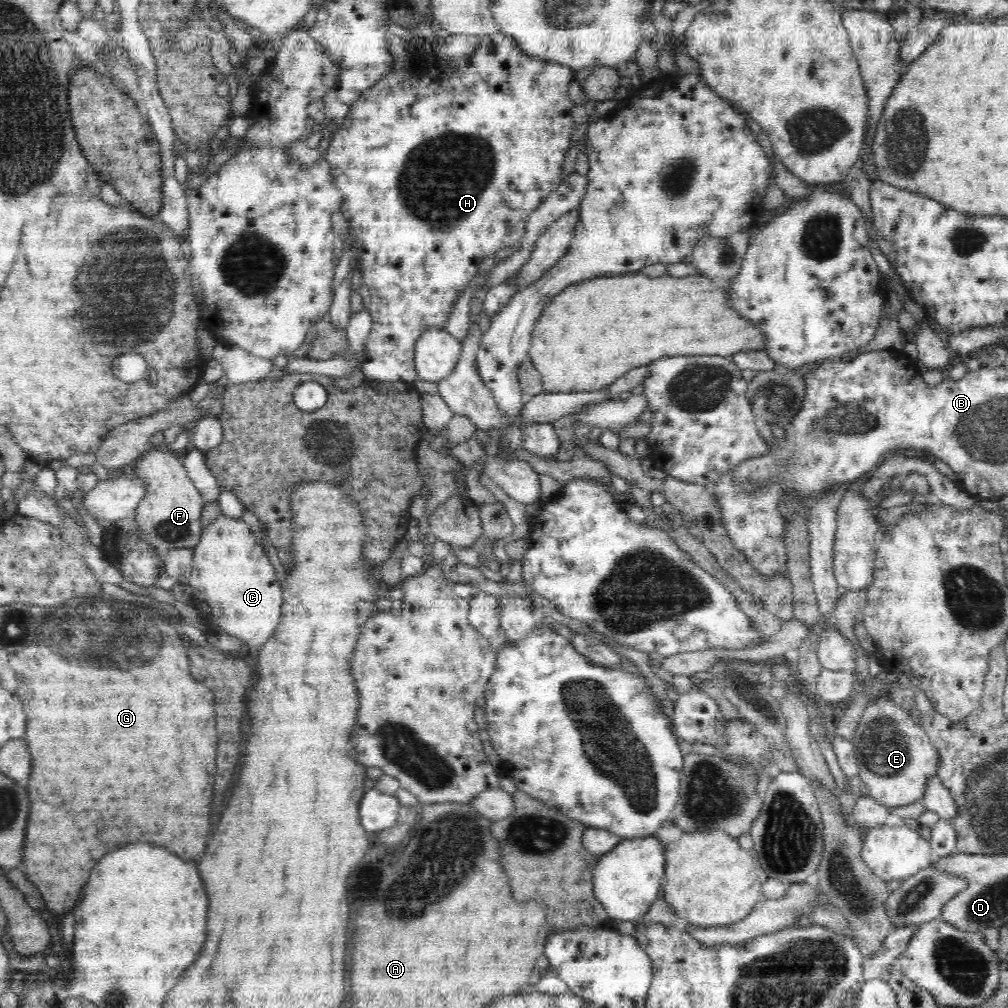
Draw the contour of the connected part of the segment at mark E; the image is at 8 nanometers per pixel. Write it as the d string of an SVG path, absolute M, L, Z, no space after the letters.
M879 695L871 700L863 710L860 725L855 733L848 738L852 743L859 768L858 776L868 789L867 794L886 806L904 806L912 801L920 801L928 778L934 777L939 761L938 751L929 743L925 730L921 728L913 713L903 710L887 695Z

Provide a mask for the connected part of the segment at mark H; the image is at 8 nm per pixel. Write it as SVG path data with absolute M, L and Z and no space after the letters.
M407 3L404 5L410 9L410 11L415 13L416 17L419 16L421 24L418 29L414 32L410 31L410 39L401 38L405 40L405 49L409 52L410 57L410 66L406 66L402 61L398 61L394 56L394 64L392 64L392 72L388 76L384 76L382 80L378 80L372 88L366 89L362 92L362 96L358 97L358 100L352 105L350 113L347 114L346 118L339 123L340 128L334 132L331 136L330 148L324 154L324 160L330 165L331 176L336 184L336 187L342 193L342 208L340 211L344 215L344 218L349 222L350 230L354 239L353 246L354 249L357 249L360 252L360 257L358 258L358 263L362 264L362 270L360 271L363 276L363 283L366 284L368 292L370 292L370 306L369 313L372 317L372 328L368 340L366 340L366 346L364 346L364 352L362 352L362 364L360 364L360 370L365 374L367 380L376 380L376 382L395 382L395 380L400 380L401 382L406 382L413 384L414 381L418 379L415 362L414 362L414 347L415 342L418 340L418 337L427 329L432 327L443 327L446 324L446 321L449 319L449 314L453 311L454 305L457 303L458 297L461 295L461 292L468 286L469 281L475 278L478 274L478 262L482 262L482 258L486 258L488 255L495 255L500 250L505 249L506 247L517 246L520 242L524 232L526 230L526 222L528 222L528 216L530 212L534 212L556 188L561 186L561 183L565 180L565 175L563 172L562 166L564 166L564 160L566 154L571 150L572 142L572 131L574 130L575 123L573 117L571 116L572 108L574 108L574 101L569 95L569 84L574 80L575 71L563 64L555 63L552 60L540 60L535 56L526 54L520 47L519 43L516 42L511 36L504 34L502 31L498 30L490 35L482 36L479 38L480 44L472 54L469 56L460 57L458 59L448 59L440 58L437 56L437 52L434 52L435 46L438 43L443 41L442 37L436 36L436 31L432 30L430 27L432 19L430 17L423 17L419 12L414 10L414 6Z

